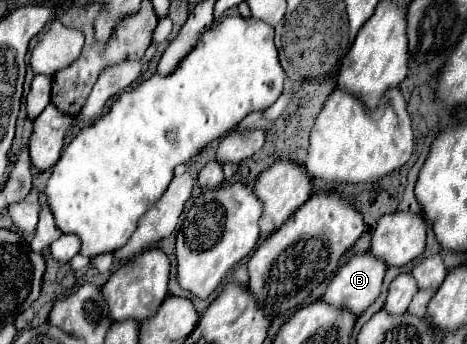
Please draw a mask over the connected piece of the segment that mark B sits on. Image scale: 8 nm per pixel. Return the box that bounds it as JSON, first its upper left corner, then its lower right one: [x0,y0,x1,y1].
[322,252,384,316]

